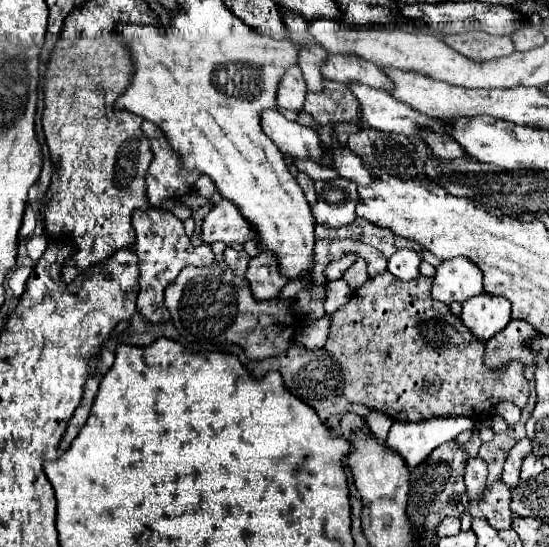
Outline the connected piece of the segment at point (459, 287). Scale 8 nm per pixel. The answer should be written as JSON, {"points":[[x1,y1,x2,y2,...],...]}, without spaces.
{"points":[[453,258,437,268,431,288,433,300,441,304,461,304,467,298,479,294,483,294,483,278,477,266,469,264,467,258]]}

